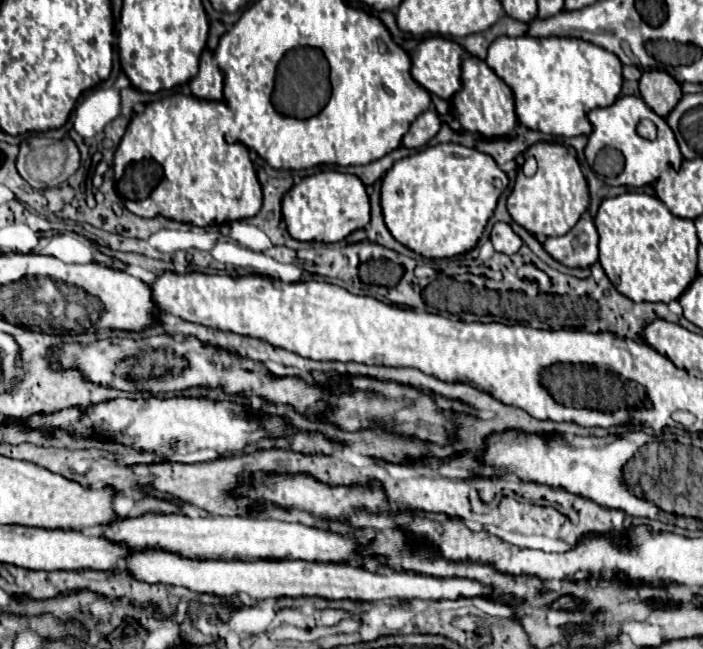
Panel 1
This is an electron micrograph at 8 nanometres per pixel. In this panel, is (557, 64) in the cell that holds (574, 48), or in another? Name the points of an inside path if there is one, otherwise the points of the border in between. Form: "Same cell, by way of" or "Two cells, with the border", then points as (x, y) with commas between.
Same cell, by way of (558, 66)

